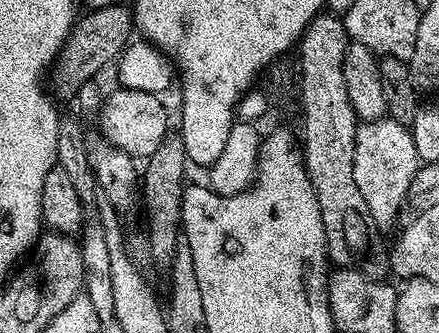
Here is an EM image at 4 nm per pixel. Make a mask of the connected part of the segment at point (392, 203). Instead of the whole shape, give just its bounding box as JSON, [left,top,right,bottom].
[352,119,419,226]

